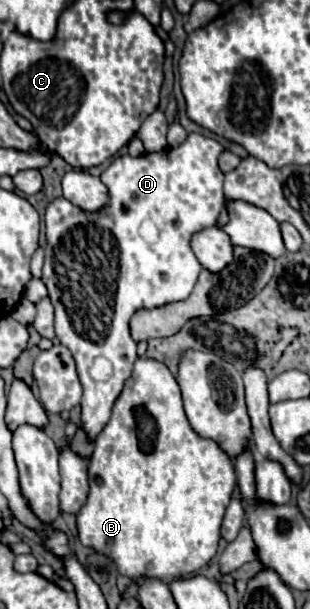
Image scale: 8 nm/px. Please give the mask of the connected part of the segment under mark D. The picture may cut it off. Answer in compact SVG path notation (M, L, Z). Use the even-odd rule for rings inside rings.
M189 134L177 148L165 148L139 158L125 154L111 162L111 166L103 172L103 184L111 194L111 202L105 210L85 212L65 198L57 198L47 206L47 246L41 280L45 282L55 308L55 334L59 342L71 350L77 366L79 382L83 386L79 426L91 442L109 422L113 404L137 360L137 344L129 336L131 314L139 308L185 300L197 282L201 264L189 242L195 232L215 226L223 208L223 172L217 166L221 150L223 146L213 138Z

